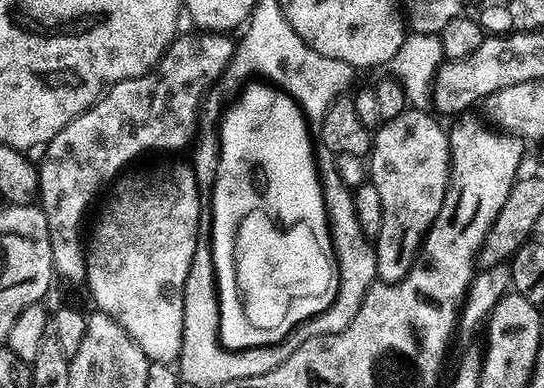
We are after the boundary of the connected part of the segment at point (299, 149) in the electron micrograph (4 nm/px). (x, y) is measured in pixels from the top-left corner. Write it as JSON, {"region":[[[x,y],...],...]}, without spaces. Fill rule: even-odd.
{"region":[[[265,82],[250,84],[253,85],[220,121],[219,163],[215,168],[213,189],[212,247],[221,304],[219,339],[224,347],[234,352],[266,343],[265,320],[261,312],[281,312],[277,316],[277,332],[278,337],[285,338],[295,326],[326,312],[333,304],[331,293],[335,288],[335,260],[327,247],[325,195],[321,192],[315,144],[309,141],[310,125],[301,105],[288,93]],[[272,284],[281,289],[261,292]]]}

